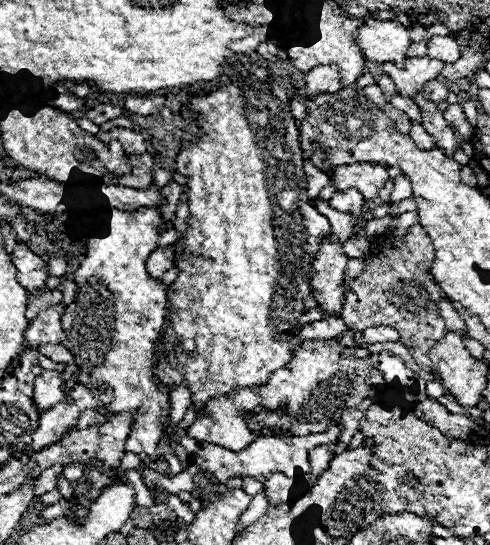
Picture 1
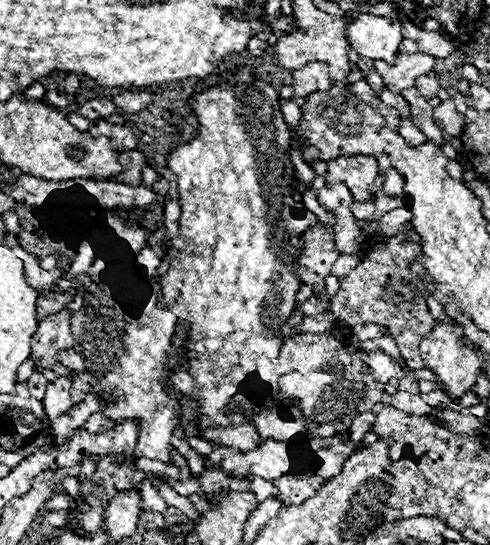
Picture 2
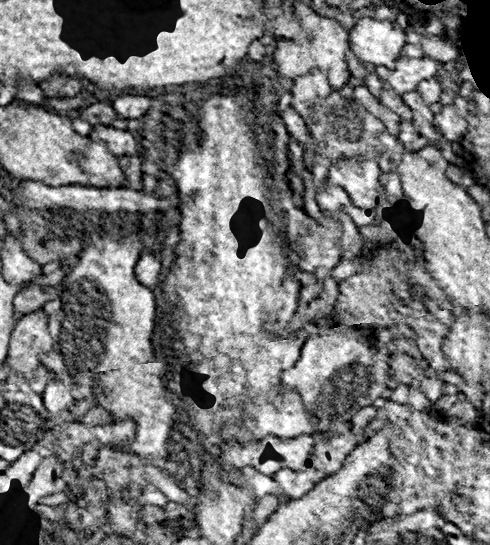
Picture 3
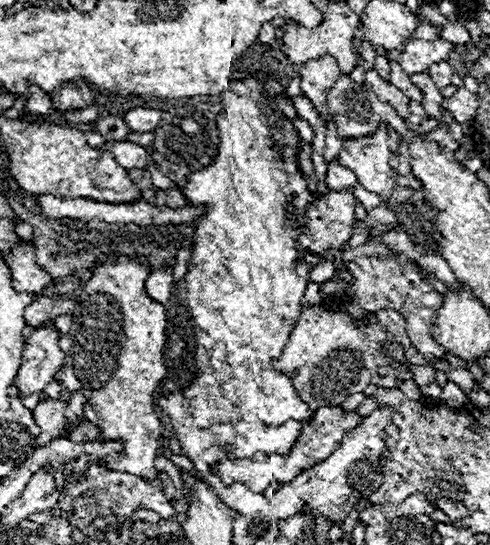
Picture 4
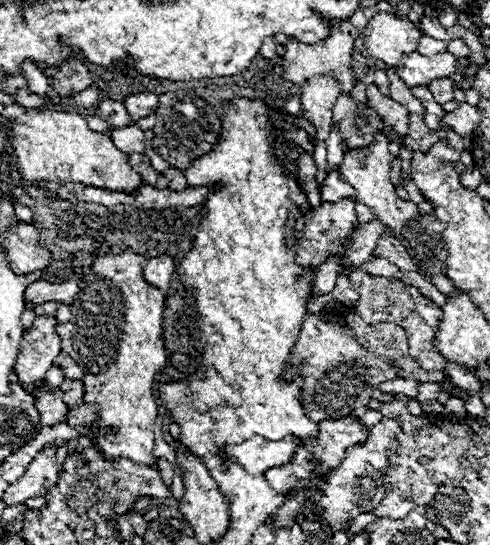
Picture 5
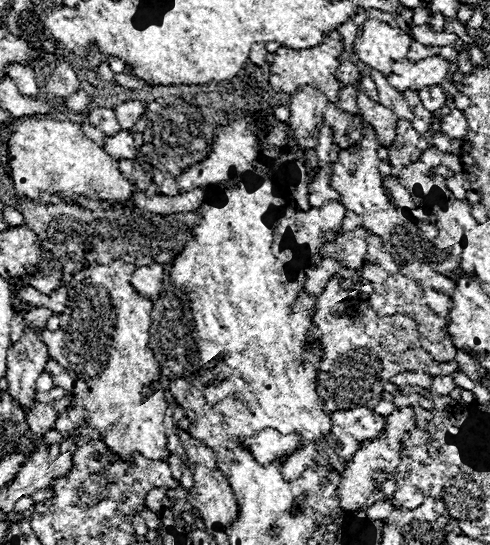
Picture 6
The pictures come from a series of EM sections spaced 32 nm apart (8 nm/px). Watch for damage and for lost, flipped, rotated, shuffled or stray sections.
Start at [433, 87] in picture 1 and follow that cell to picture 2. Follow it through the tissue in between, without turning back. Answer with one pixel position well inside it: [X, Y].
[429, 86]

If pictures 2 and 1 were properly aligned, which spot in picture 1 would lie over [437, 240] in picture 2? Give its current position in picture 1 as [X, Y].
[448, 243]

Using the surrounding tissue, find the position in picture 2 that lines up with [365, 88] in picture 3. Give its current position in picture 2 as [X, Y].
[365, 83]

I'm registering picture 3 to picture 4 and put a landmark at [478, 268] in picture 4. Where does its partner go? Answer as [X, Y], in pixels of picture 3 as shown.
[468, 285]

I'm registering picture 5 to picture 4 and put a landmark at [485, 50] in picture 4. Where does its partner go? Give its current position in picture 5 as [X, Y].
[486, 65]

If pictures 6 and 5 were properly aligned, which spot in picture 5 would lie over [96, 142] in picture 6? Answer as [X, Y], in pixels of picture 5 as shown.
[107, 135]

